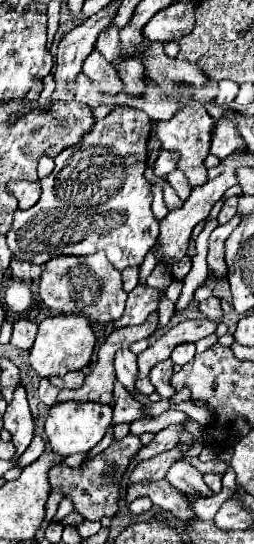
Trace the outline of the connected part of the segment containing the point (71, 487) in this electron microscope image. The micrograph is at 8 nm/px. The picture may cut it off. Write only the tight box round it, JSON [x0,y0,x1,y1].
[50,434,142,520]

